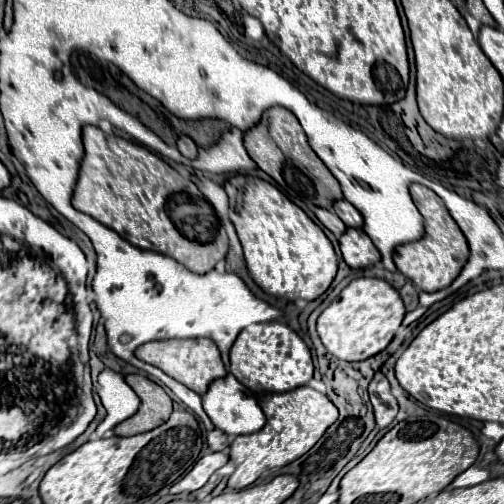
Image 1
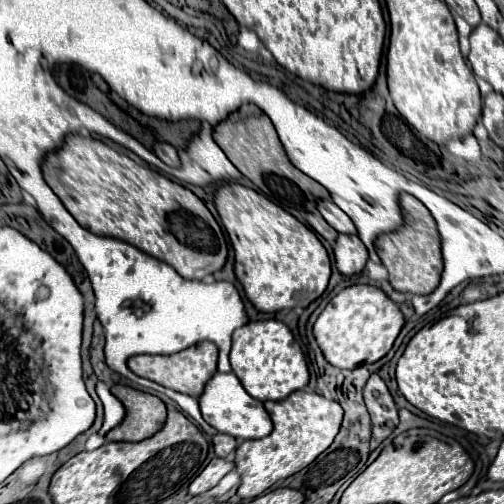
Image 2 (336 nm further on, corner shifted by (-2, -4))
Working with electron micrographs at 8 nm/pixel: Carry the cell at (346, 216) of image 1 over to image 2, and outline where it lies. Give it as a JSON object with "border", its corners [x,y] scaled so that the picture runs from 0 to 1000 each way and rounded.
{"border":[[[637,397],[629,401],[629,417],[637,421],[637,429],[677,464],[708,464],[708,452],[700,444],[700,437],[657,397]]]}

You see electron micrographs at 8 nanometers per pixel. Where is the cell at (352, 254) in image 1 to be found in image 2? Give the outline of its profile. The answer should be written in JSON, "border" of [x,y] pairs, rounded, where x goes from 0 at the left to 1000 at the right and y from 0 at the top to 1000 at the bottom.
{"border":[[[673,464],[669,480],[661,484],[661,500],[665,500],[669,536],[685,548],[712,544],[732,516],[732,500],[720,488],[720,480],[712,476],[712,468]]]}

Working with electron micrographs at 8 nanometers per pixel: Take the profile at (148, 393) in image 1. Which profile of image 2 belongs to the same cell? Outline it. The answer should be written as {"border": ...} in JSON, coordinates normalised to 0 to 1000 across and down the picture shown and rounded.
{"border":[[[240,762],[220,766],[220,778],[244,798],[252,825],[212,857],[216,877],[280,877],[327,845],[331,810],[319,790]]]}

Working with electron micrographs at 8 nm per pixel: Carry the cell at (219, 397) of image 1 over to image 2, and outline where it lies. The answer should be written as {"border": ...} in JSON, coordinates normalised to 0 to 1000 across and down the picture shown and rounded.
{"border":[[[431,738],[407,766],[407,778],[395,790],[395,806],[399,806],[399,821],[403,829],[431,849],[431,857],[478,869],[478,873],[498,873],[498,869],[518,869],[530,865],[542,853],[538,829],[522,810],[522,798],[506,794],[502,786],[490,782],[490,774],[482,770],[482,762],[474,758],[474,750],[454,738],[454,742],[438,742]]]}

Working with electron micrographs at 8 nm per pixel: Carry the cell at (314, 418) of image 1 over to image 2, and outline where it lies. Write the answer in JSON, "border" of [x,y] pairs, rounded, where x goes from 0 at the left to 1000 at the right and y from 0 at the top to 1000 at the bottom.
{"border":[[[589,774],[565,794],[526,798],[526,813],[542,833],[542,857],[514,873],[486,873],[470,885],[466,929],[478,940],[478,964],[470,984],[498,992],[518,984],[550,952],[569,948],[613,925],[641,893],[649,893],[673,857],[681,833],[681,810],[665,794],[649,794],[629,778]]]}

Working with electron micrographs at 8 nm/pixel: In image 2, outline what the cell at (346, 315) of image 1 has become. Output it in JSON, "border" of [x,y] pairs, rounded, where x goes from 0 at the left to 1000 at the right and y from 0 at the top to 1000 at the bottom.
{"border":[[[704,563],[677,575],[633,623],[621,663],[645,714],[669,730],[704,730],[756,714],[792,667],[804,631],[792,607],[752,571]]]}

